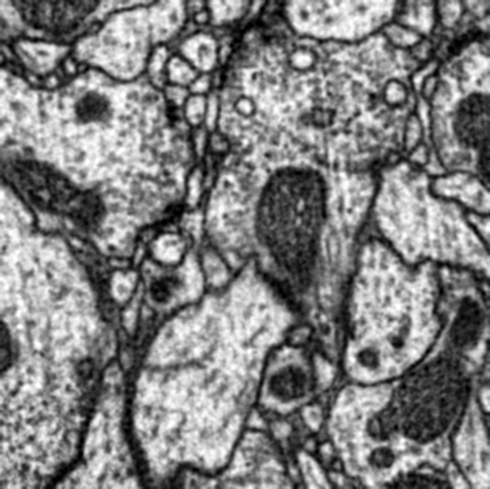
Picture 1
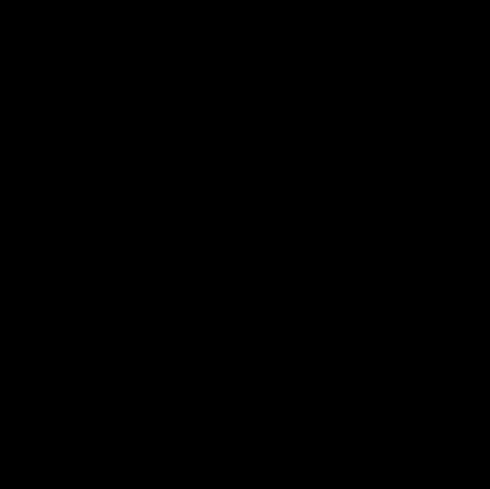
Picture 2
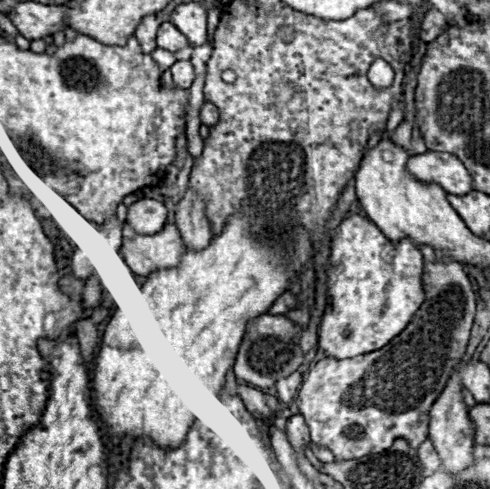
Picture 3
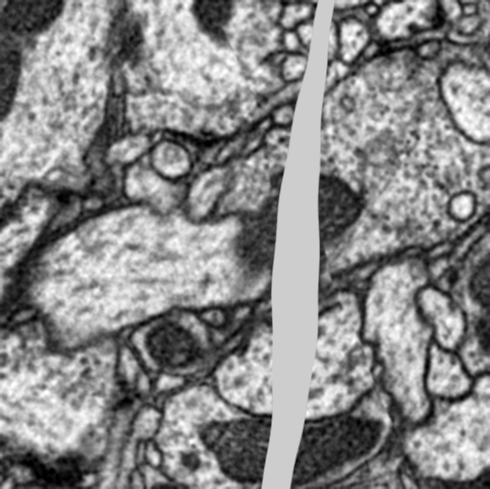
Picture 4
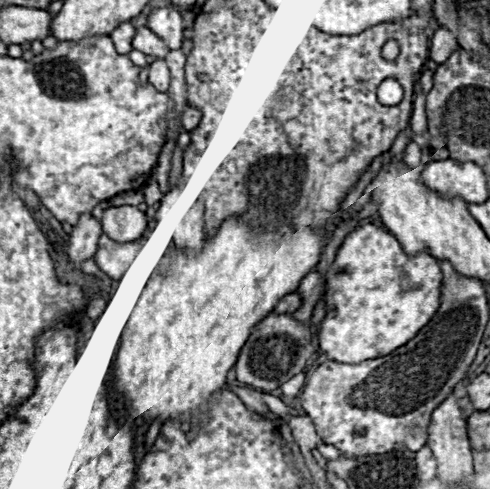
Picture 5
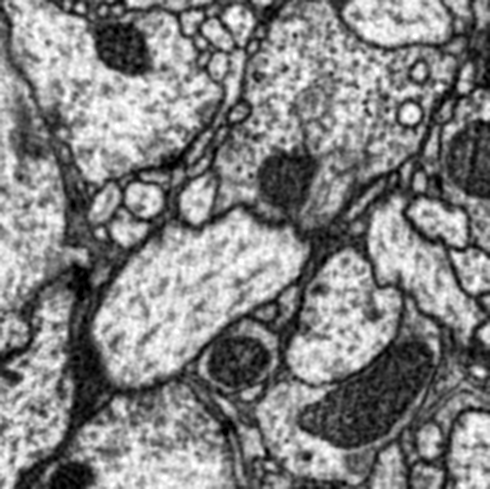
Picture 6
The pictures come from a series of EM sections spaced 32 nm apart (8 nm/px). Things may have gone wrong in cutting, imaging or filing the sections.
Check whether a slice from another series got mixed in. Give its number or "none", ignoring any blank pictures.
none

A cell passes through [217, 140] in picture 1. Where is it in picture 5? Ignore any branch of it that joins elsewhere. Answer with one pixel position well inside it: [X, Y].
[191, 120]

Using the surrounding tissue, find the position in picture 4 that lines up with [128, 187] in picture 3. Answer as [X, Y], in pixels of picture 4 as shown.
[177, 125]

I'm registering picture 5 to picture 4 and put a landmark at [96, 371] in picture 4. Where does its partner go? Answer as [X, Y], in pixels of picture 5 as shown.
[236, 425]

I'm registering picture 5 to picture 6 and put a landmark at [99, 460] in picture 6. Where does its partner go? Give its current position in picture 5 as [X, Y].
[165, 487]

